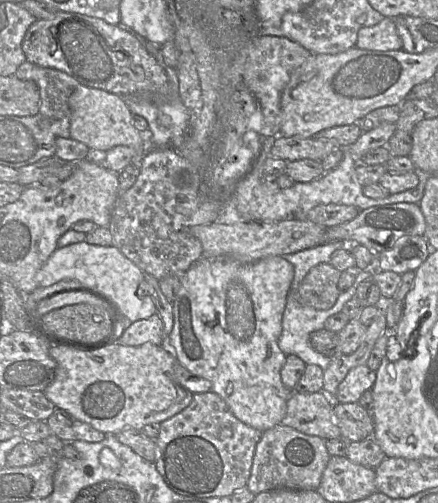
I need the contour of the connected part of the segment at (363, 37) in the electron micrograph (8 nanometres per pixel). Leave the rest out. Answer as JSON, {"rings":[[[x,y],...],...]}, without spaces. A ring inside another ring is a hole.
{"rings":[[[384,17],[378,24],[358,31],[356,47],[366,50],[387,51],[402,48],[394,20]]]}

